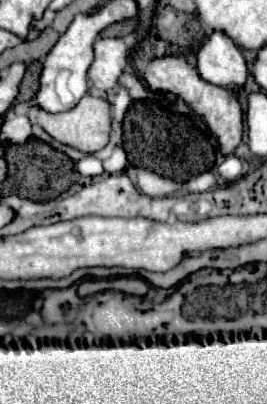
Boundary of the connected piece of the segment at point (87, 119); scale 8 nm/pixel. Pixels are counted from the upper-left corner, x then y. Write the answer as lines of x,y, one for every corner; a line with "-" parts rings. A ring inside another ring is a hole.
85,95
75,109
69,109
63,113
49,113
49,111
43,111
41,107
37,107
37,103
31,103
27,115
29,115
31,123
37,123
39,127
43,127
55,141
65,143
83,153
95,153
109,143
113,113
111,113
111,103
107,99

